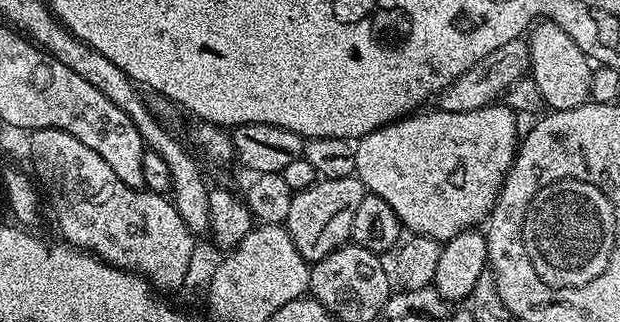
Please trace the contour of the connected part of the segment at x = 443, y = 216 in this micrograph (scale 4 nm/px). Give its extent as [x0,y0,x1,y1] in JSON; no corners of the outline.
[354,104,517,244]

